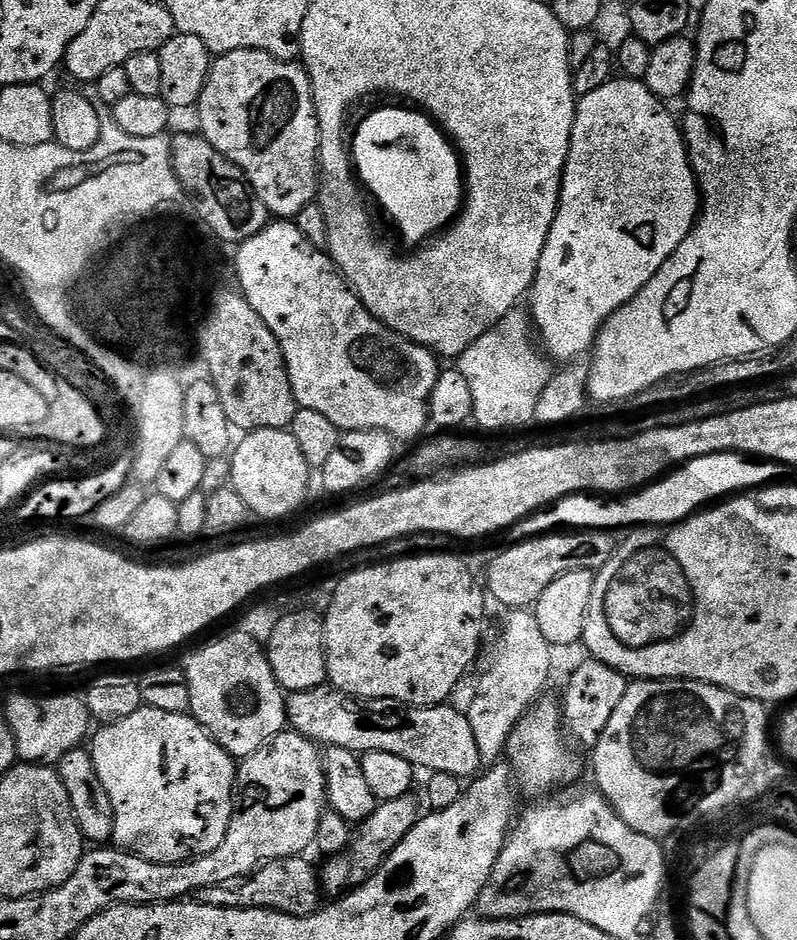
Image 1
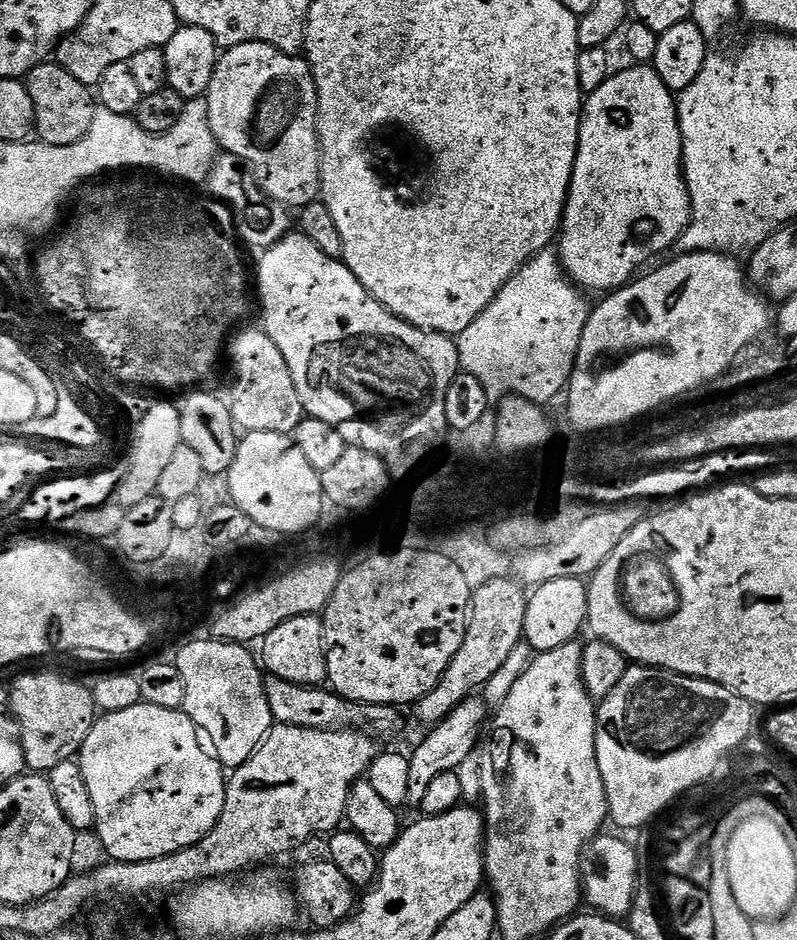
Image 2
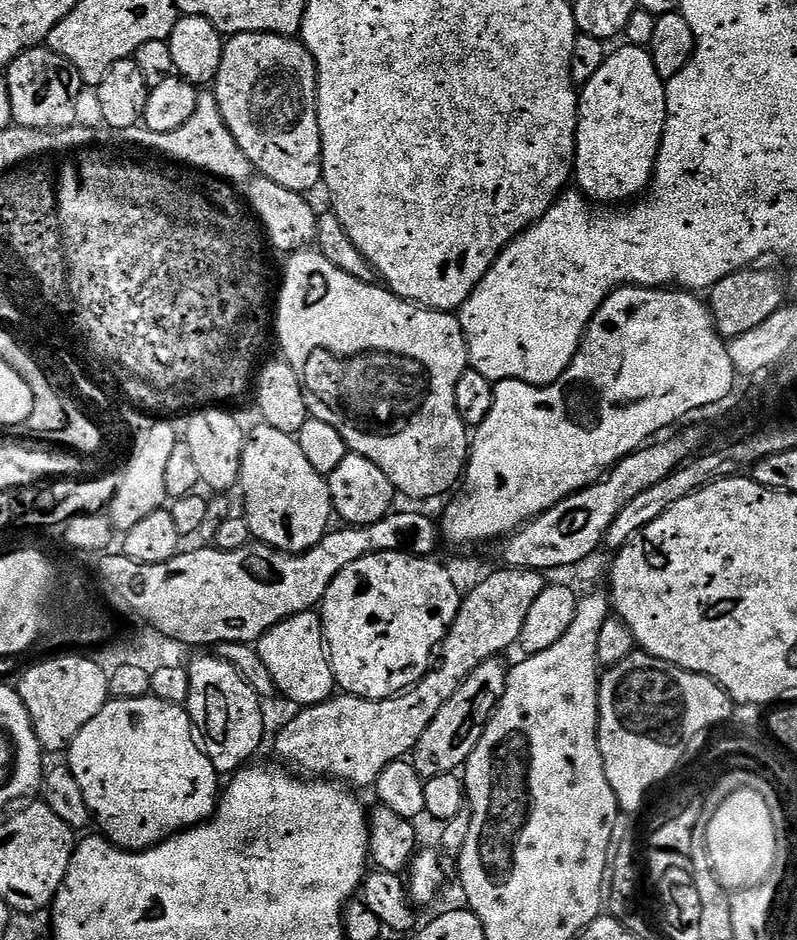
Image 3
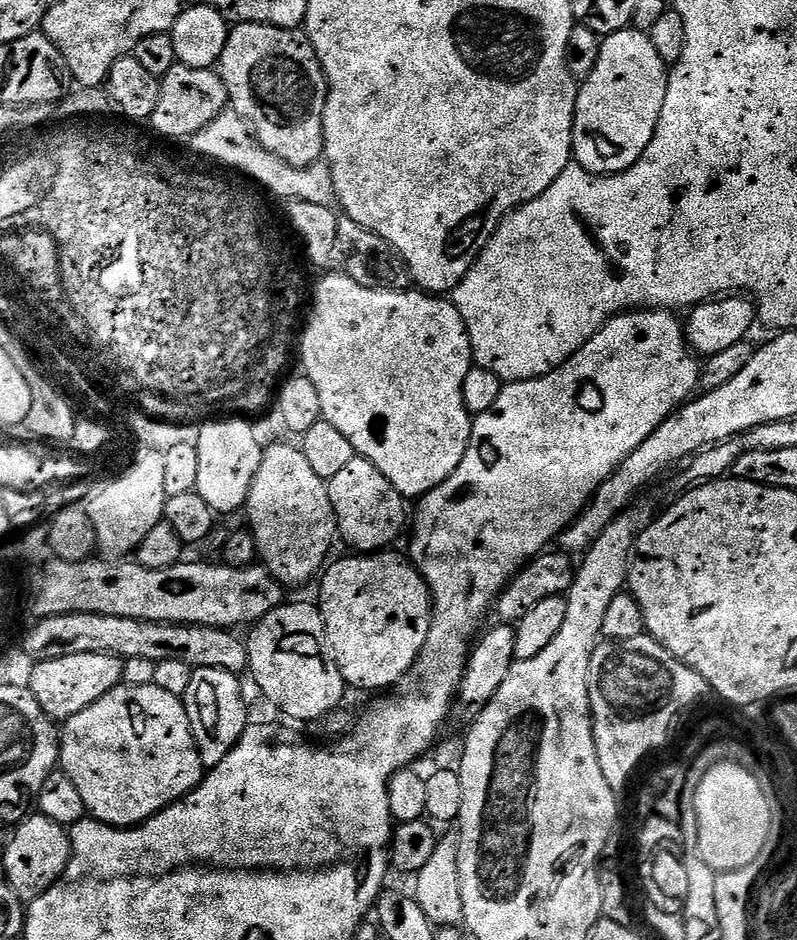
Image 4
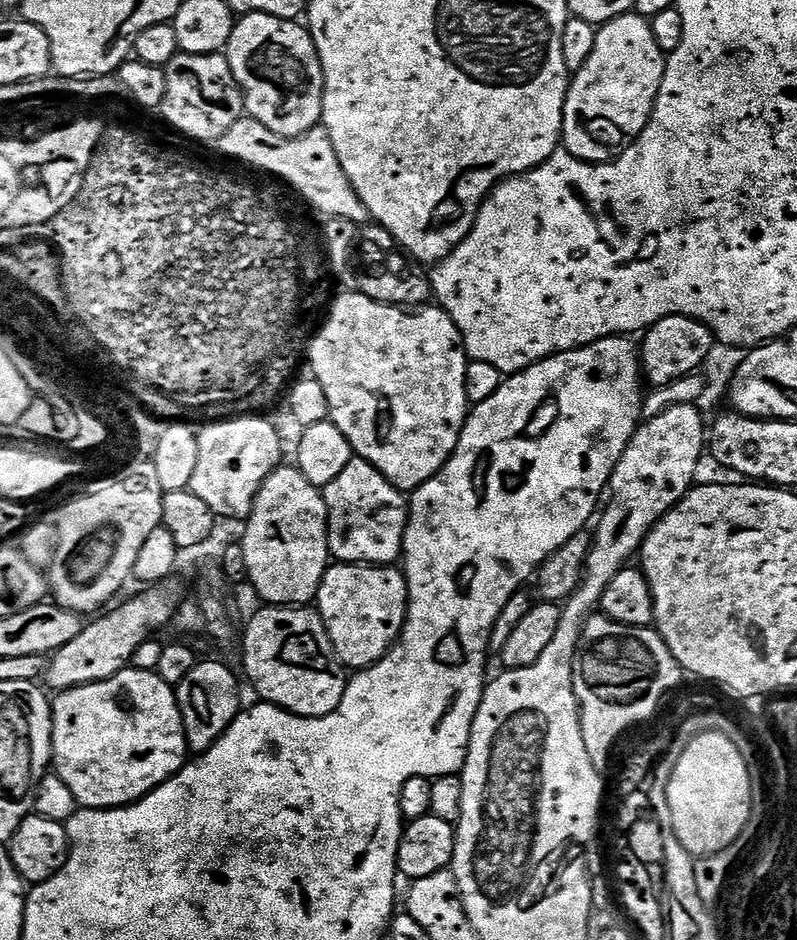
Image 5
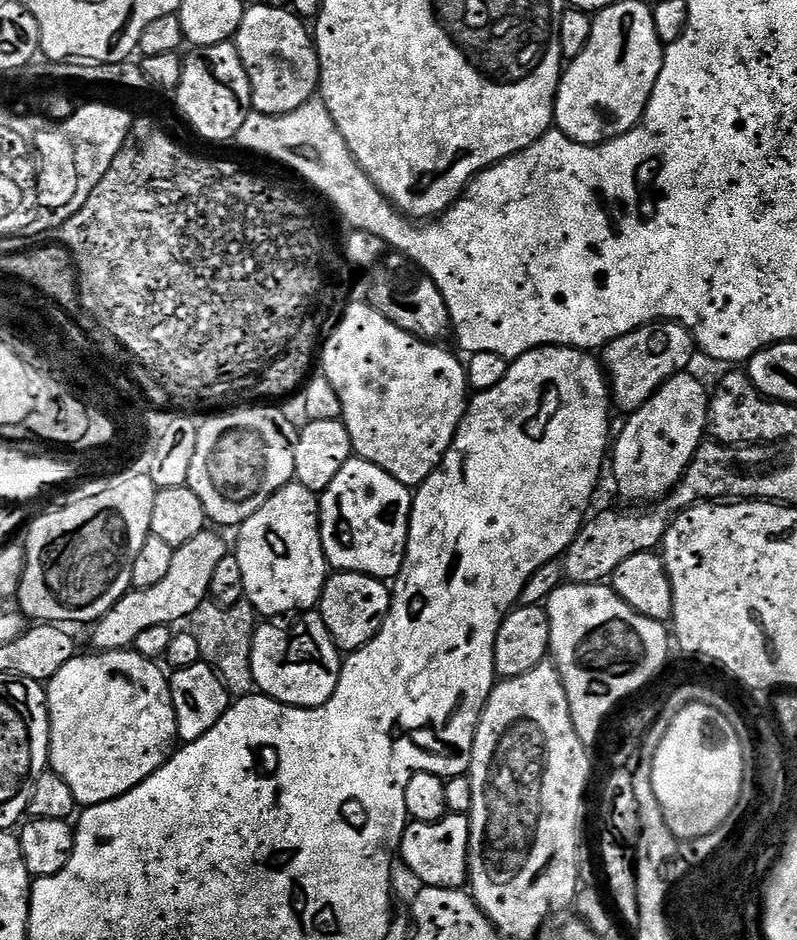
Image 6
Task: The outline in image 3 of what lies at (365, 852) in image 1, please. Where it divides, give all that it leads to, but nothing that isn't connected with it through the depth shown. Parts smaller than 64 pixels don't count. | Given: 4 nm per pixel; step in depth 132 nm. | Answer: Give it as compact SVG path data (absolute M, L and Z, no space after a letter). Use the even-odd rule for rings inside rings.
M499 659L484 660L476 670L454 690L454 698L434 714L434 722L426 726L426 734L418 738L415 748L410 753L413 766L418 774L425 778L446 774L447 772L459 773L468 763L474 746L482 738L488 721L496 713L496 707L500 705L502 694L506 690L509 669L500 665Z

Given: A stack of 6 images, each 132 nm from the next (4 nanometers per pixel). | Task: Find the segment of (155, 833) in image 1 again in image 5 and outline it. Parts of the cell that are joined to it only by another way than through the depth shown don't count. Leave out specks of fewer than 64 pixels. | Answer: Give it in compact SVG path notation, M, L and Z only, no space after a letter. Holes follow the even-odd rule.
M131 666L123 668L114 678L106 678L102 682L94 682L86 686L77 688L67 688L64 692L56 692L54 699L51 701L52 706L52 762L51 767L55 775L70 786L77 805L80 808L122 808L126 804L134 804L144 796L150 795L156 787L164 784L174 774L178 774L184 769L186 761L190 756L188 739L184 733L184 723L180 707L176 701L176 689L173 685L162 682L162 678L157 676L155 671L145 670L143 668L133 668Z

